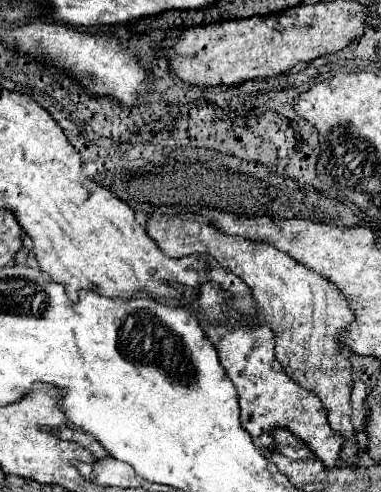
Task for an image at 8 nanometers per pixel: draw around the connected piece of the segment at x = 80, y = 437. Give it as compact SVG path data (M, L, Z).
M64 427L64 429L58 429L56 431L58 435L62 435L62 439L72 439L72 441L76 441L76 443L80 443L80 445L84 445L86 449L92 449L92 451L96 451L96 455L102 459L102 457L106 457L108 453L106 451L102 451L102 447L88 435L88 433L84 433L84 431L78 431L78 429L68 429L68 427Z

